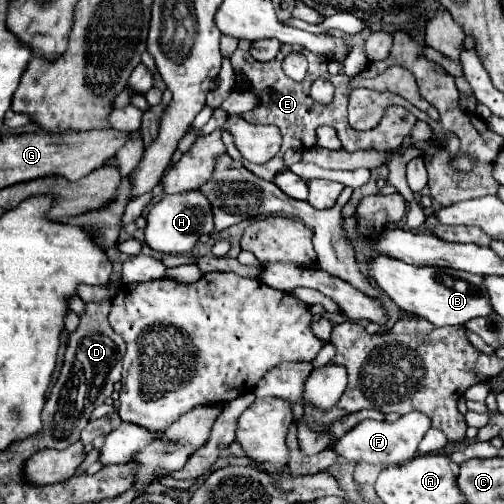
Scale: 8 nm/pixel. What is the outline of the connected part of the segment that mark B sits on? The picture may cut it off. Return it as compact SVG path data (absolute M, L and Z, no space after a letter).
M377 256L369 264L371 278L379 284L379 288L401 308L413 312L421 318L427 318L435 326L463 326L465 322L493 314L487 288L483 286L483 278L477 274L467 274L461 270L435 268L435 266L411 266L403 260Z

